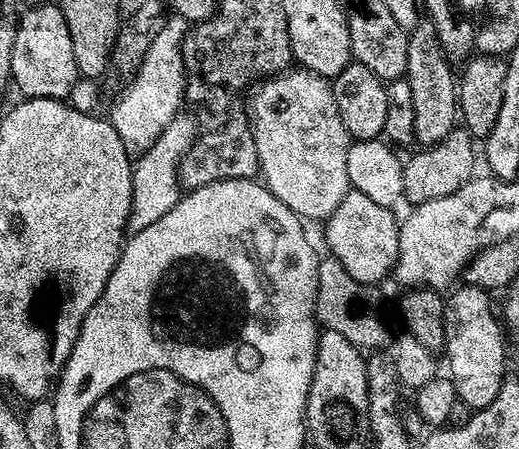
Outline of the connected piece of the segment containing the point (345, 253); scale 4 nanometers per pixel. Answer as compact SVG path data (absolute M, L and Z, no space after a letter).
M348 189L347 195L341 200L341 204L337 204L337 208L332 214L325 219L327 226L323 230L323 238L327 241L330 257L335 258L341 264L341 268L345 268L345 272L349 272L349 276L353 276L353 280L357 280L363 286L374 287L374 282L379 282L383 277L390 275L395 268L397 260L397 252L399 251L399 228L400 223L395 222L396 211L390 206L382 206L374 200L369 200L369 196L356 190Z

